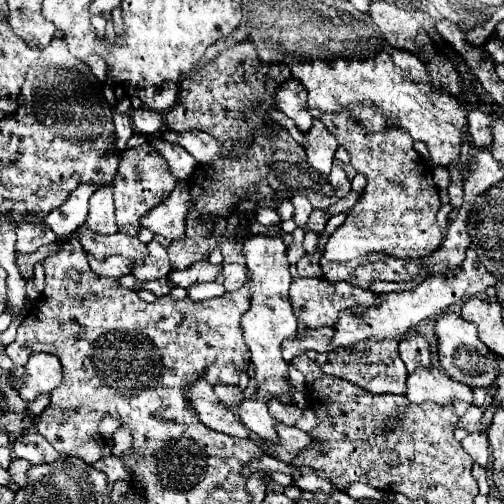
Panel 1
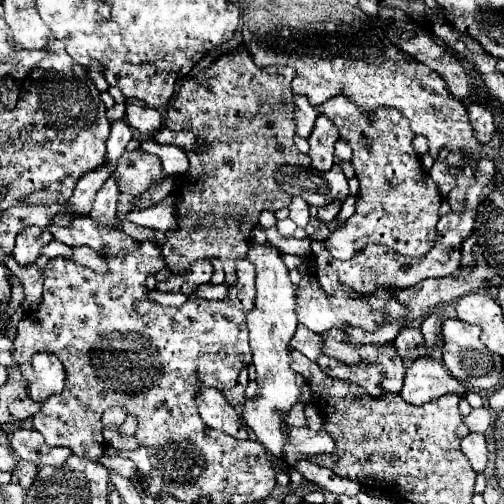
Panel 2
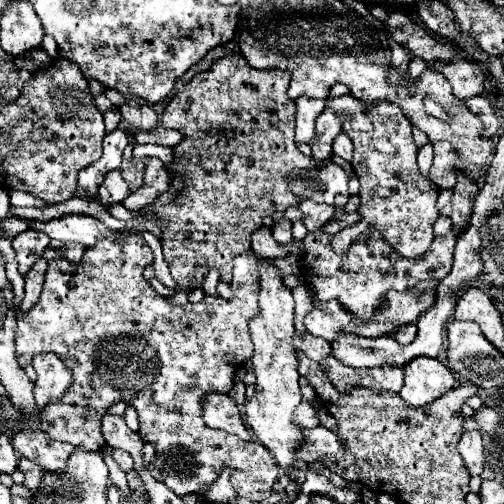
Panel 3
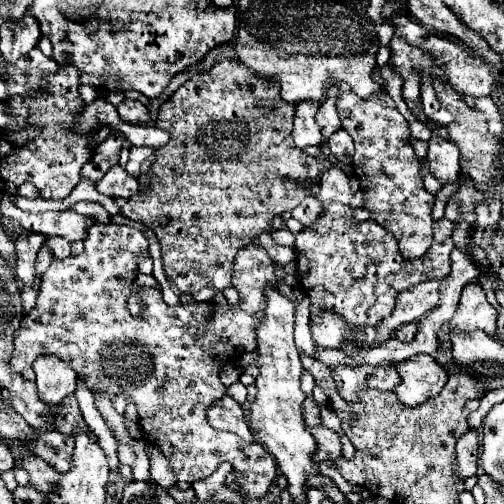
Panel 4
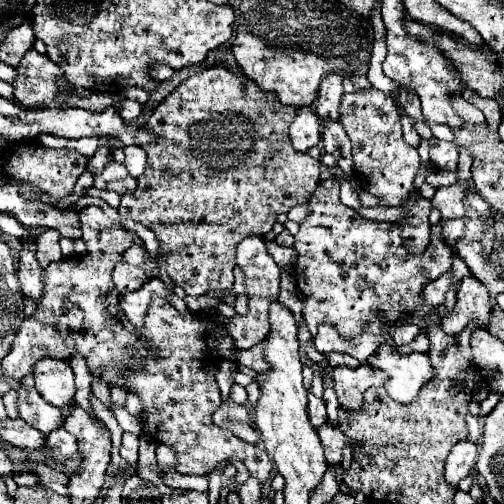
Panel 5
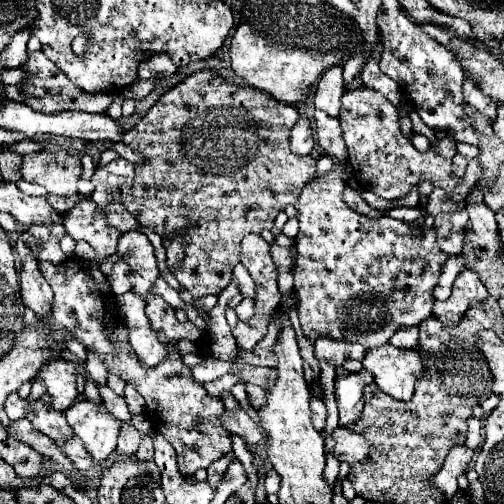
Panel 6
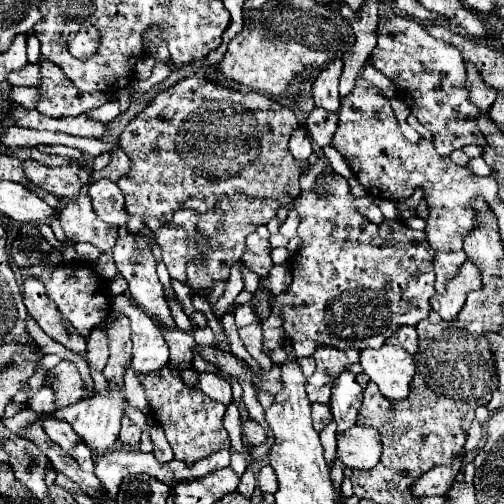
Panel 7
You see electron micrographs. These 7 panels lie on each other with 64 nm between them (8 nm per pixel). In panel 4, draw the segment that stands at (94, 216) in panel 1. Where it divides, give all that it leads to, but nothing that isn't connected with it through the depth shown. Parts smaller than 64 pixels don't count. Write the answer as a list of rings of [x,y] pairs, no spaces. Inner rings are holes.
[[[116,166],[106,172],[100,184],[96,184],[96,190],[110,198],[130,198],[138,192],[138,180],[130,176],[122,166]]]

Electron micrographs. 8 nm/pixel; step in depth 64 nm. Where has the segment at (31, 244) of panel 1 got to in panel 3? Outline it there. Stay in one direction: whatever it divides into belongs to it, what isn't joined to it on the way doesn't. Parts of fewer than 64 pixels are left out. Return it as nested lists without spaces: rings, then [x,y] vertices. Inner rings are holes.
[[[26,230],[20,232],[14,240],[12,240],[12,248],[16,250],[16,262],[18,262],[18,270],[24,276],[32,264],[42,256],[42,252],[46,250],[50,238],[38,230]]]

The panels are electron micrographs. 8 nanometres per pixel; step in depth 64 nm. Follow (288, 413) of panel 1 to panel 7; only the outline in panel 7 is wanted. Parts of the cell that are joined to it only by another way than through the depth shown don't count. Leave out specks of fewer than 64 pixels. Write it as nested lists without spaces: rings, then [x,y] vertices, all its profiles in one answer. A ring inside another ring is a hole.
[[[318,402],[312,404],[312,418],[314,418],[314,430],[322,432],[322,428],[332,420],[328,404],[318,404]]]

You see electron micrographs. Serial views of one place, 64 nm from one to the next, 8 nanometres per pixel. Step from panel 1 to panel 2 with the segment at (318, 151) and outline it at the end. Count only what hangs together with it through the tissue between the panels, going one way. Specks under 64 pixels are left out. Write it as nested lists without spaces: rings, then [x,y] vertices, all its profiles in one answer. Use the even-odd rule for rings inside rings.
[[[318,116],[314,130],[308,138],[310,144],[310,164],[312,168],[320,170],[320,172],[328,172],[334,164],[334,144],[338,140],[338,132],[336,128],[332,128],[332,122],[326,116]]]

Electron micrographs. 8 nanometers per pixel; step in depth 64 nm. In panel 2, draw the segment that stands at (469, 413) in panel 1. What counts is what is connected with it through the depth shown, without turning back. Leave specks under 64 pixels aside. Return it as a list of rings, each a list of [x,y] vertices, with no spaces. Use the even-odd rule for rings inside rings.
[[[488,406],[474,408],[468,416],[464,416],[462,422],[468,426],[470,432],[487,433],[492,426],[492,412]]]

